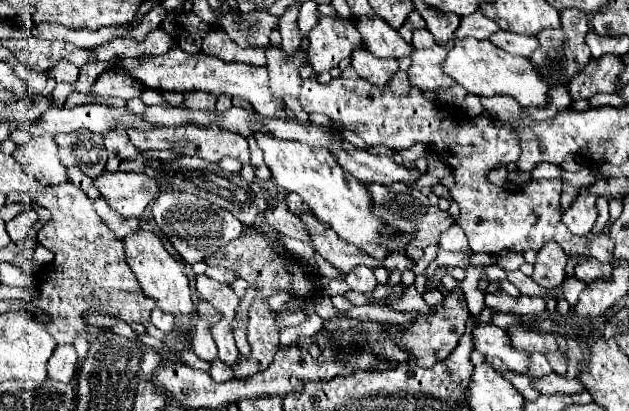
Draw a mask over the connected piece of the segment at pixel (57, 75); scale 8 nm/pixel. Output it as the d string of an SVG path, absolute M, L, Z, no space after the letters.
M58 61L58 65L52 71L48 71L48 75L56 81L66 81L70 85L76 85L80 69L76 65L72 65L70 61Z

